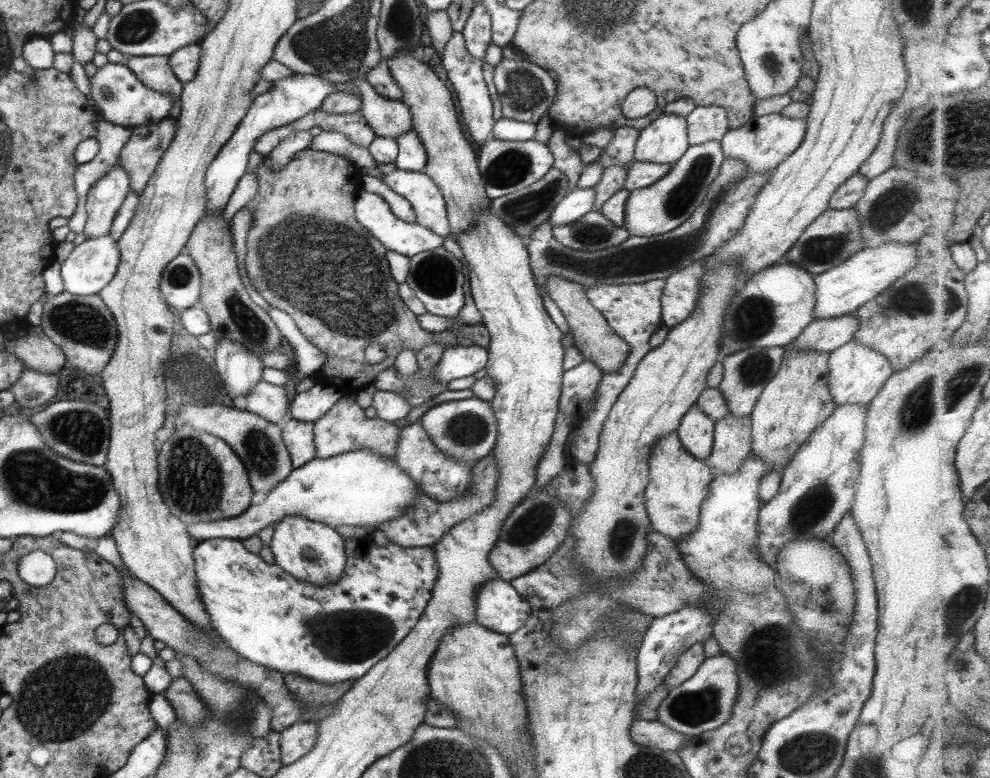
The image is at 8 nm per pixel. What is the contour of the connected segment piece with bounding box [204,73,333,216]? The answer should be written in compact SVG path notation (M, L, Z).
M292 74L283 80L275 80L274 85L263 94L254 96L251 106L245 116L239 121L230 139L214 156L205 173L205 215L214 215L223 210L229 195L233 192L237 181L245 174L248 167L248 154L252 151L255 141L269 132L272 128L279 128L295 122L308 112L316 110L322 100L332 91L333 82L317 76Z

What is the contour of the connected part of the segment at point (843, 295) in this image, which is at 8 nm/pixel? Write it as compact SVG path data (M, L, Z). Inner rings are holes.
M889 241L873 248L865 247L858 250L853 257L849 257L839 266L815 275L814 318L833 318L853 314L865 302L877 297L895 280L911 271L917 263L917 256L915 244Z

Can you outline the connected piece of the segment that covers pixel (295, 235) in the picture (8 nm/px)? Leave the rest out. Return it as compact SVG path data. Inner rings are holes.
M305 148L300 150L290 161L280 167L279 170L267 170L262 164L260 164L256 170L256 179L258 180L258 189L255 196L244 206L243 209L250 210L252 219L246 238L246 255L245 255L245 270L247 278L253 289L268 303L269 306L277 308L279 310L279 298L283 298L283 302L287 302L287 306L295 308L295 310L301 310L301 312L309 312L309 314L293 314L292 320L294 324L299 328L300 334L309 341L315 348L318 348L324 355L325 360L323 364L318 368L318 376L315 381L320 383L327 383L337 388L341 394L348 396L348 394L357 394L366 385L373 384L374 378L386 368L389 368L394 363L396 354L399 351L413 350L417 351L423 346L429 346L430 344L442 344L443 346L453 346L455 342L461 342L465 339L469 339L473 345L480 346L487 349L489 346L489 334L482 324L463 325L461 330L449 330L443 332L425 332L421 330L419 324L417 324L416 316L405 306L405 304L399 299L398 296L398 284L393 281L390 276L387 260L385 259L386 248L374 237L369 234L369 231L361 226L355 218L353 218L354 200L355 195L361 189L362 174L360 168L356 167L347 157L330 153L327 151L309 150ZM369 344L378 344L380 348L385 352L385 357L380 363L369 364L363 357L363 350Z

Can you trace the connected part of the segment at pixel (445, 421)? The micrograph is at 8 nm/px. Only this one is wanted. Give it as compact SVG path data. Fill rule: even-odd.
M479 398L438 403L422 414L419 422L431 442L448 457L464 465L473 465L493 450L497 438L497 421L489 402Z

